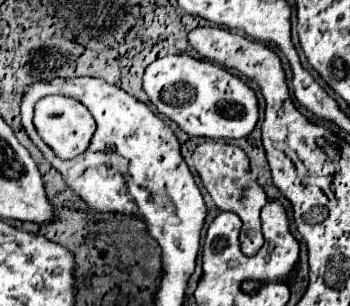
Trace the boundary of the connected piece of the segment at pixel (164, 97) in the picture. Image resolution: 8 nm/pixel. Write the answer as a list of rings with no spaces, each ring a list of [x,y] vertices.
[[[187,54],[155,60],[143,76],[143,88],[161,114],[171,118],[189,136],[215,140],[249,136],[259,120],[259,102],[255,92],[237,76],[217,64],[195,60]]]

